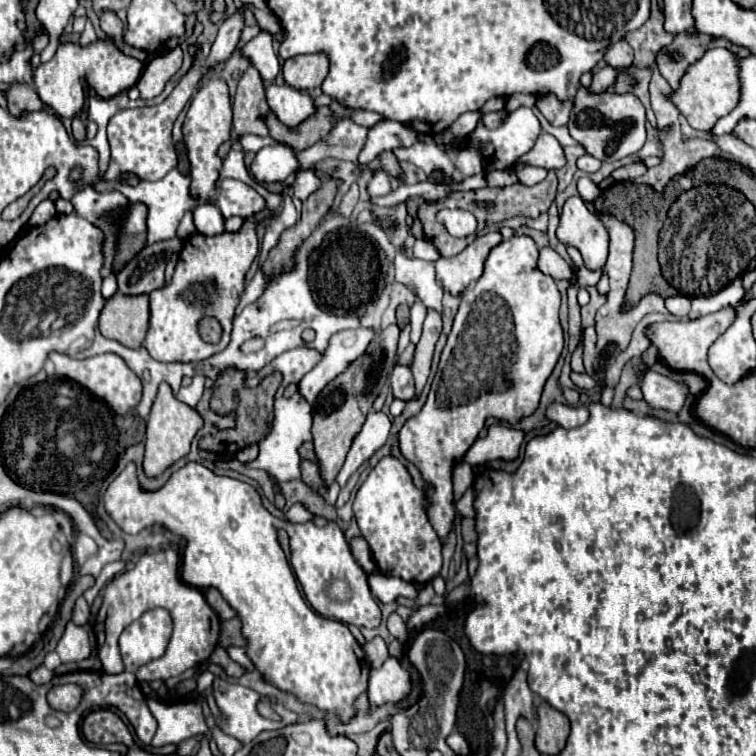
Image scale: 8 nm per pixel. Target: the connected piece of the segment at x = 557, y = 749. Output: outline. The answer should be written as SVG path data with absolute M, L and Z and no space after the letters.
M543 703L537 709L537 715L539 715L539 729L535 737L537 751L543 755L559 755L569 737L569 719L547 703Z

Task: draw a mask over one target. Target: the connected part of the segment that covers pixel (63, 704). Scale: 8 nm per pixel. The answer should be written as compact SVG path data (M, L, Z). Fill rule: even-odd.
M59 685L49 691L47 701L57 711L73 711L79 705L81 695L83 691L79 685Z

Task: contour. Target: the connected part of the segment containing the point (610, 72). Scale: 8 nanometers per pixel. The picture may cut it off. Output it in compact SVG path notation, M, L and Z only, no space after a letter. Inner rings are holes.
M603 67L603 69L593 73L593 83L589 85L589 91L591 93L603 93L615 83L615 79L617 79L617 69Z

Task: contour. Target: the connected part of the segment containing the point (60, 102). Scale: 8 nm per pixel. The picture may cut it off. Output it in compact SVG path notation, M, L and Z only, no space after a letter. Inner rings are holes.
M111 39L95 41L91 45L75 45L75 43L61 43L55 57L49 63L43 63L35 69L35 89L39 99L53 107L57 115L73 119L81 113L85 105L85 89L95 89L101 97L113 97L115 93L131 89L143 71L143 63L123 55Z

